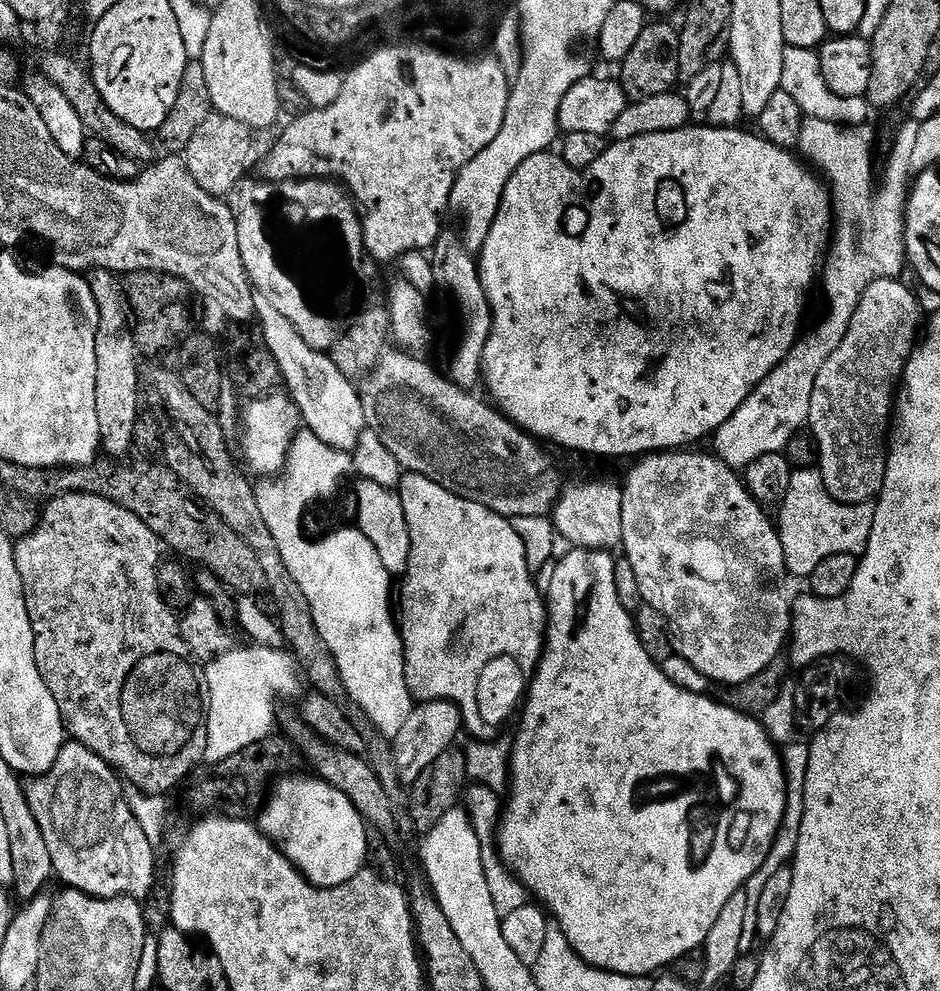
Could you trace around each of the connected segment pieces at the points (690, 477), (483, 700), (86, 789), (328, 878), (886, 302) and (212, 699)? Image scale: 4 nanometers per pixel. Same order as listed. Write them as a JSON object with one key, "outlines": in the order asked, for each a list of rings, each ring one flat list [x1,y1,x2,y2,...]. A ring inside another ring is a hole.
{"outlines":[[[669,450,645,455,637,459,636,464,628,472,628,481,623,481,622,491,622,545,623,555,634,566,634,575,638,577,638,590,642,590,644,604,658,610,668,623,668,632,672,636,672,651,675,655,686,658,697,670,702,670,710,682,716,680,720,686,746,682,746,678,754,678,754,674,762,674,770,662,774,662,785,651,790,640,792,630,793,601,788,600,788,583,790,577,788,567,784,565,784,551,780,541,777,525,768,521,765,509,748,493,748,489,741,477,733,469,727,468,720,457,715,454,707,456,696,450]],[[408,472,401,478,398,494,402,498,402,510,406,510,406,526,410,526,410,558,408,569,404,571,402,583,398,588,398,627,400,637,404,643,404,669,406,682,413,701,445,700,458,710,464,719,463,731,473,740,494,740,501,735,500,727,521,711,528,694,528,685,531,684,536,668,540,664,540,657,544,654,544,641,548,635,548,605,542,595,542,588,535,584,534,574,527,565,526,546,518,536,512,521,507,516,494,514,486,506,478,502,470,502,442,486,438,482,430,482,417,472]],[[75,742,65,743,52,769,44,776,29,779,24,789,30,810,34,810,34,818,38,818,38,826,46,837,46,846,50,846,52,870,55,879,61,880,61,885,103,900,128,896,132,900,144,902,153,895,157,887,156,852,152,849,155,848,154,841,146,838,146,830,142,830,138,818,134,818,125,785,112,771,112,767,98,758,98,754]],[[288,774,275,781,276,789,274,784,267,793,264,807,260,809,258,827,314,887,342,886,350,882,350,878,357,876,366,866,369,829,358,814,358,810,354,810,350,798,346,798,346,794,342,794,325,780,313,778,311,775,308,775,309,777,300,775]],[[900,278,878,280,866,289,858,302,858,310,854,310,846,338,838,350,826,358,826,366,818,370,814,394,810,394,807,427,820,447,818,471,824,479,826,490,839,504,867,504,875,501,884,485,894,397,904,378,904,367,908,365,922,332,922,313,917,293,911,292,903,282]],[[259,646,249,649,249,652,233,650,222,654,217,660,207,661,203,669,208,689,208,737,204,758,212,766,273,735,276,699,294,695,300,688,300,680,302,684,297,661,287,651]]]}

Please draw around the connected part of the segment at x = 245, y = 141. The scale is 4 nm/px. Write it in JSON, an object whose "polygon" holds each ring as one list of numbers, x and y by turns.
{"polygon":[[213,114,198,126,198,134,190,138,186,153,186,163,194,182,206,190,206,194,228,198,228,195,240,184,240,179,248,172,248,163,252,160,253,129,248,128,238,118]]}

